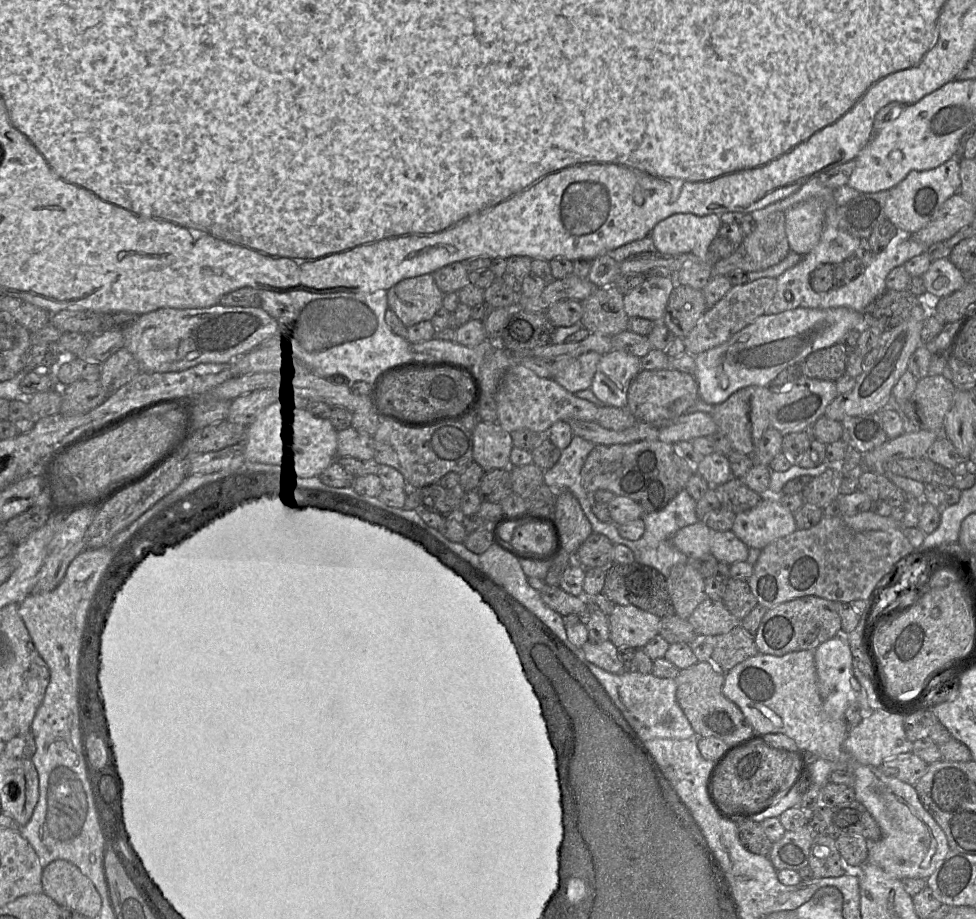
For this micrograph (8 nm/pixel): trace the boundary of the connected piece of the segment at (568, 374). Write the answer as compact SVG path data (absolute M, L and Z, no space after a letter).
M588 352L552 361L552 379L572 394L590 389L601 354Z

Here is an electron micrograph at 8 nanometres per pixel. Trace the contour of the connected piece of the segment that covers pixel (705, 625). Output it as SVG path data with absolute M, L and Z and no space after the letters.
M708 597L695 608L687 620L693 626L696 635L718 636L740 625L722 601Z

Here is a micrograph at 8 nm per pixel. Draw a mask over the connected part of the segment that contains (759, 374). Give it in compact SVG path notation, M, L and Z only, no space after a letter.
M798 307L772 315L761 315L754 322L734 334L725 343L695 356L694 377L698 384L699 398L711 405L724 402L735 391L747 386L771 387L778 374L793 364L801 362L810 353L839 343L851 329L861 329L862 313L846 307L804 308Z

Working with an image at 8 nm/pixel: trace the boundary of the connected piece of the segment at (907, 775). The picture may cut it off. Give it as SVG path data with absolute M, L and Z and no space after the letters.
M912 752L900 753L887 759L878 767L886 776L915 785L925 774L928 764Z

